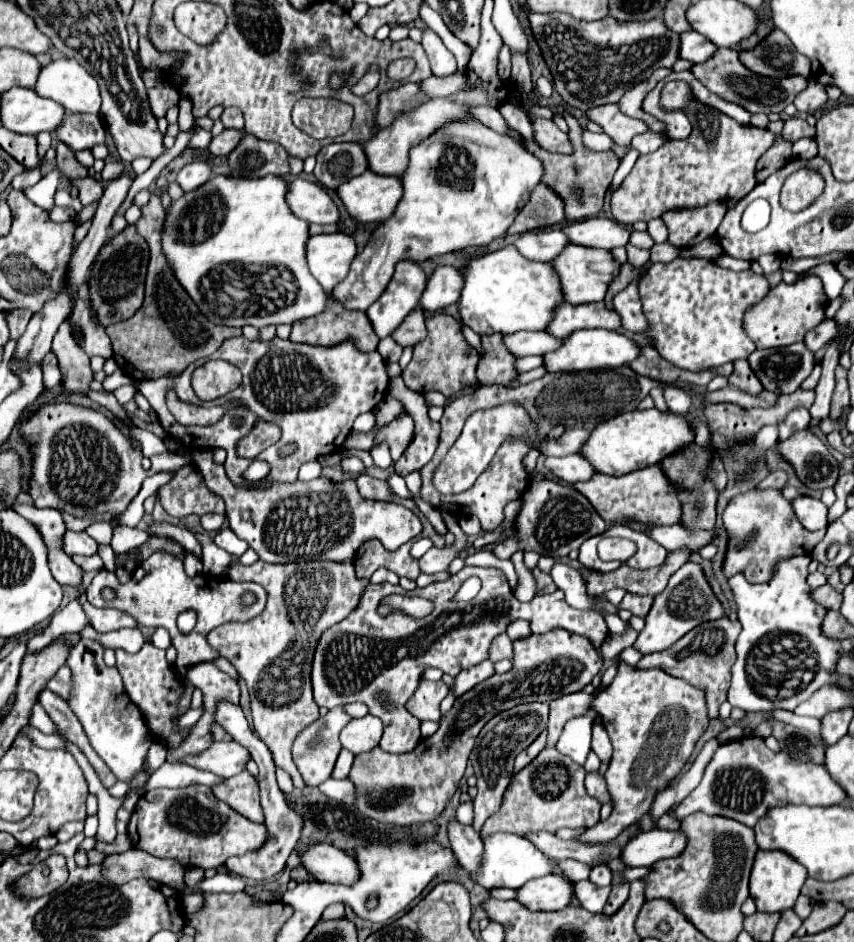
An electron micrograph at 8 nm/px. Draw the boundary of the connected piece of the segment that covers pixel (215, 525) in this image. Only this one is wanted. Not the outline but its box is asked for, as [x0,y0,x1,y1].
[201,514,225,532]

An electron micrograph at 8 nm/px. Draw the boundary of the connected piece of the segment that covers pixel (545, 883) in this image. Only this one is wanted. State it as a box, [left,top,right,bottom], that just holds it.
[515,874,573,912]

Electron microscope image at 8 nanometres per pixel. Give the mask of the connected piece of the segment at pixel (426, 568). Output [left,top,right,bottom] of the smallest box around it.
[419,528,465,574]

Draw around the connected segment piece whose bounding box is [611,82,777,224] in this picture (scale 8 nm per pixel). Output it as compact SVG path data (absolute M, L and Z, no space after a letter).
M667 82L661 90L661 108L671 112L671 110L681 110L687 114L689 122L693 124L693 132L685 140L671 140L665 142L659 150L653 154L639 156L631 174L623 180L617 192L611 196L611 212L619 224L633 224L637 220L649 222L651 218L659 218L667 210L677 210L677 208L695 208L703 206L709 200L731 200L731 198L743 198L751 192L755 186L755 164L757 160L769 150L775 142L777 136L769 130L753 128L753 126L741 126L735 120L729 120L723 112L717 112L711 106L705 106L699 102L695 96L691 96L691 88L687 82Z

